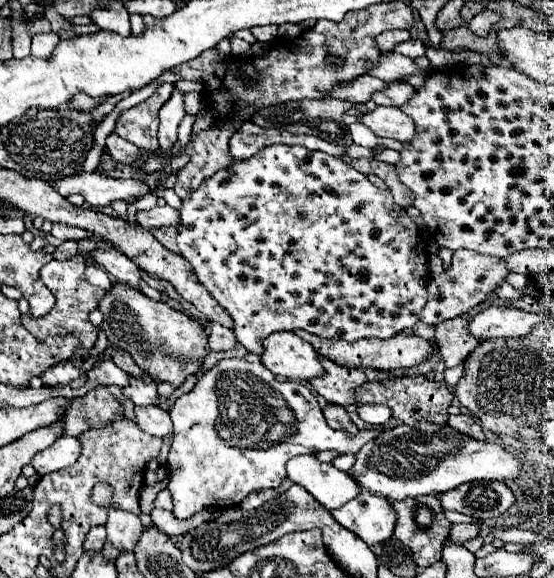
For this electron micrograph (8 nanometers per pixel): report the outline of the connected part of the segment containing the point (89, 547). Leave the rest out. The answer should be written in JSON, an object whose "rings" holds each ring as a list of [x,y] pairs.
{"rings":[[[98,525],[98,527],[90,529],[90,533],[88,533],[86,541],[84,541],[84,551],[98,551],[98,549],[102,549],[104,541],[106,541],[106,529],[104,529],[104,525]]]}

